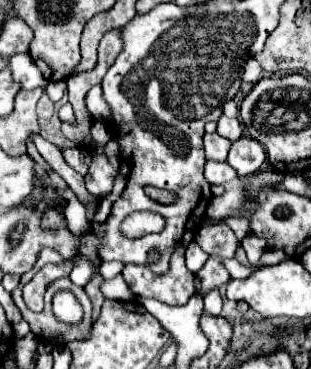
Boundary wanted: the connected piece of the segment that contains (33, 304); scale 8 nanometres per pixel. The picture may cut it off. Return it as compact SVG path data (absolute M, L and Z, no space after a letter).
M65 261L61 265L45 265L25 287L23 287L23 299L27 303L27 307L31 311L43 311L43 293L45 293L45 287L59 279L59 277L65 277L69 275L73 267L73 261Z

